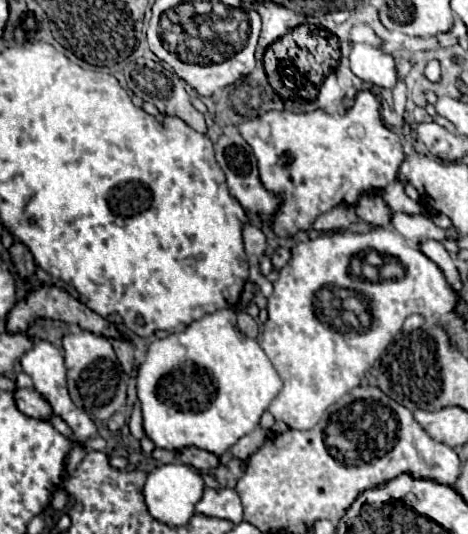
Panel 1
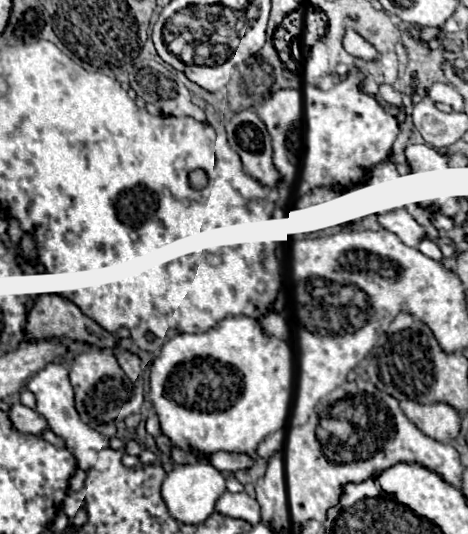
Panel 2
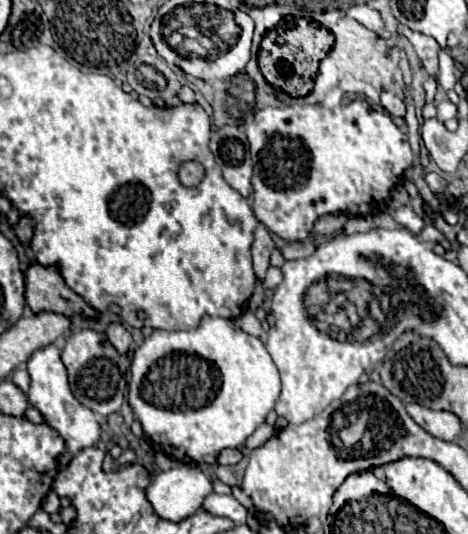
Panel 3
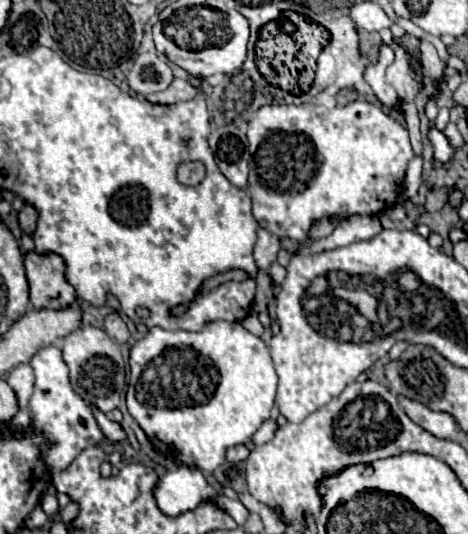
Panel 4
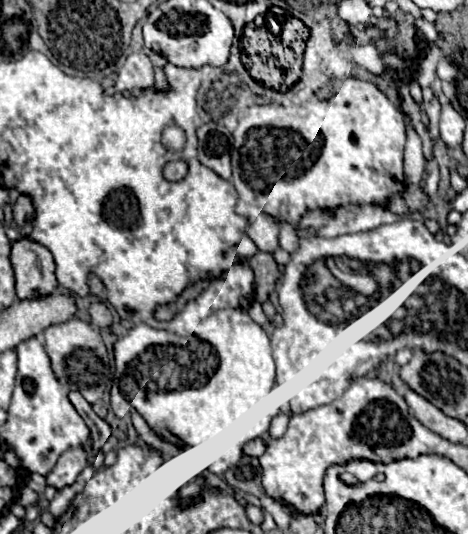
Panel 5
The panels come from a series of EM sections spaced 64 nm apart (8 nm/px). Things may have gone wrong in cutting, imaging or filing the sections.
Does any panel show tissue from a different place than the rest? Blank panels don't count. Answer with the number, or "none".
none

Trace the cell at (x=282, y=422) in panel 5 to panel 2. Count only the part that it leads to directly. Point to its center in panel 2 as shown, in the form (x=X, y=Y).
(x=274, y=444)

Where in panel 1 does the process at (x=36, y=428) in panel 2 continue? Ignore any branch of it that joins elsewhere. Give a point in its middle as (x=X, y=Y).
(x=29, y=401)

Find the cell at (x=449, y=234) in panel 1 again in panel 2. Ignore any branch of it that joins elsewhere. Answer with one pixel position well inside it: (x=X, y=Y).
(x=400, y=222)

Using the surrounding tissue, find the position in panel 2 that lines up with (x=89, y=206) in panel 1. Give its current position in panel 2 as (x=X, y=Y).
(x=96, y=211)

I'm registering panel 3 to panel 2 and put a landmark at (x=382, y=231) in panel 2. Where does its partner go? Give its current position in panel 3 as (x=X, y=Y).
(x=392, y=230)

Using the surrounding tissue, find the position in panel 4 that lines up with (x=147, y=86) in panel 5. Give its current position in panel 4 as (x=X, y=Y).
(x=159, y=87)

